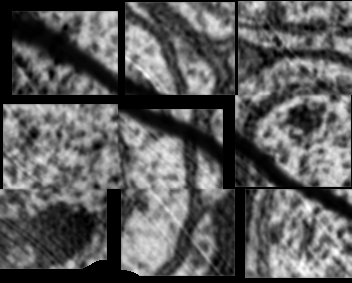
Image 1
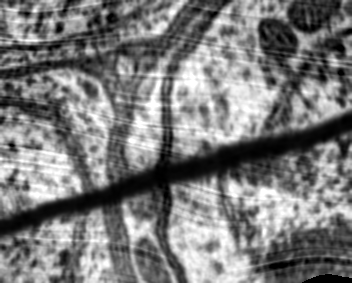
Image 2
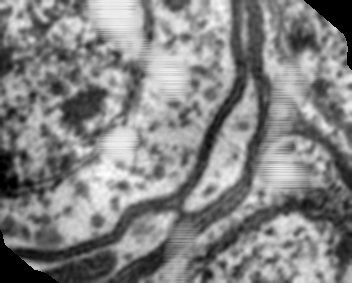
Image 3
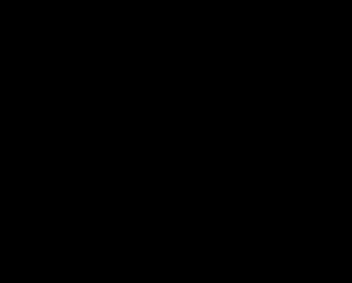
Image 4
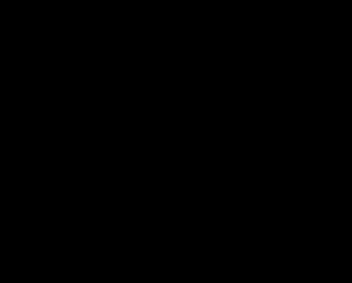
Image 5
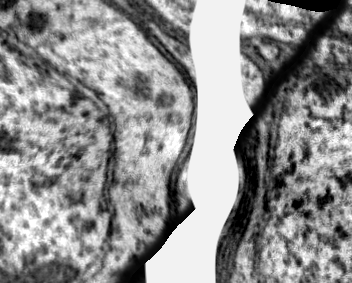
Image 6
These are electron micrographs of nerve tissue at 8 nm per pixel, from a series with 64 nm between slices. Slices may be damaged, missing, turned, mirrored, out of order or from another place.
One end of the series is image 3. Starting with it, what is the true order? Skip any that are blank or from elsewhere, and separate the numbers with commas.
3, 2, 6, 1

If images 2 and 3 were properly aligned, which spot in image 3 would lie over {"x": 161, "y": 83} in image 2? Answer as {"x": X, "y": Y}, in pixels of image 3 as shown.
{"x": 244, "y": 93}

